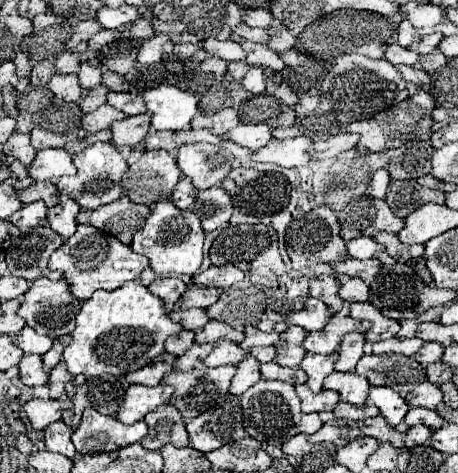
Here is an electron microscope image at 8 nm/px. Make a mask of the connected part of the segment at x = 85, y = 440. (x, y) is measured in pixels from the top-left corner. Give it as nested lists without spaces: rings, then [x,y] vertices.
[[[85,409],[81,425],[73,433],[77,453],[111,453],[131,443],[139,443],[147,433],[145,421],[125,425],[117,417],[101,415],[95,409]]]

